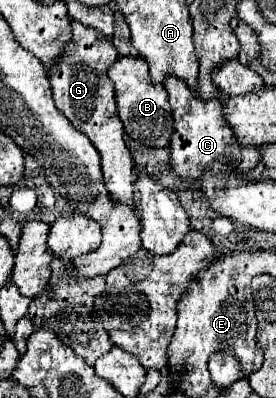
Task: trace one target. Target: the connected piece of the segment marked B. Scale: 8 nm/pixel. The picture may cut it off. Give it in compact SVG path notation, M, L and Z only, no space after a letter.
M120 57L108 69L108 77L114 83L116 91L118 117L122 119L124 131L130 135L130 139L146 147L168 147L174 131L172 109L168 105L166 89L162 85L154 85L148 79L148 63L140 57Z

